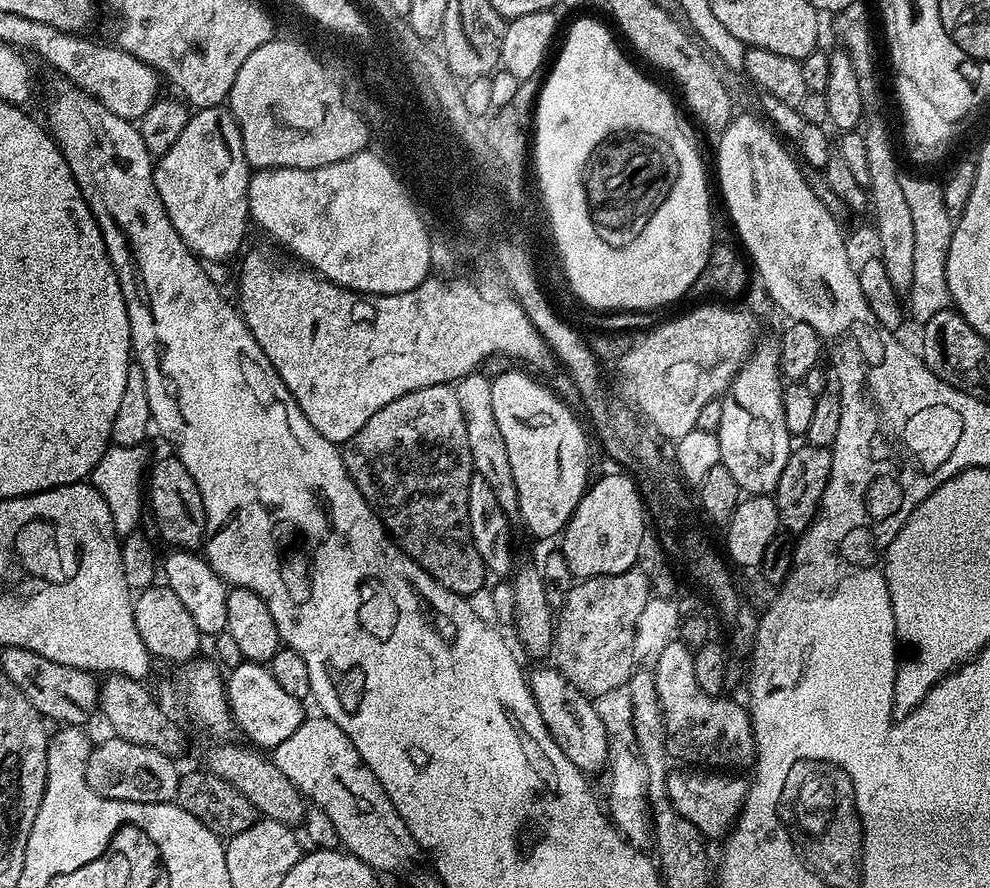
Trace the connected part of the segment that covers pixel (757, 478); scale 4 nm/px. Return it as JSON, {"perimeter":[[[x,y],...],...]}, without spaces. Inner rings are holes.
{"perimeter":[[[775,343],[764,344],[753,351],[740,367],[732,385],[723,397],[722,420],[715,430],[720,447],[720,463],[730,470],[741,493],[766,496],[775,493],[778,478],[786,470],[788,456],[794,447],[794,437],[786,426],[782,410],[784,384],[780,370],[780,349]]]}

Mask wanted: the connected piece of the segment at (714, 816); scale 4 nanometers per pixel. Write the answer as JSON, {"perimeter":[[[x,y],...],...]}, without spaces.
{"perimeter":[[[680,770],[684,772],[669,771],[666,778],[666,790],[670,802],[674,806],[674,810],[678,810],[678,814],[682,814],[682,818],[686,818],[686,822],[694,822],[694,826],[704,835],[705,838],[712,836],[727,837],[732,831],[736,820],[740,817],[740,812],[744,809],[744,803],[748,797],[747,779],[743,780],[740,774],[725,774],[720,770]]]}

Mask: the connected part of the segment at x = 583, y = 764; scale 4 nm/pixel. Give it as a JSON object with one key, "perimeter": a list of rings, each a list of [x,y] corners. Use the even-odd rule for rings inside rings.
{"perimeter":[[[559,667],[536,668],[527,673],[528,685],[532,691],[534,702],[538,706],[538,714],[542,714],[542,722],[546,722],[546,730],[558,742],[562,754],[574,762],[579,772],[585,774],[603,773],[605,764],[608,763],[610,739],[608,728],[600,717],[600,712],[595,708],[593,701],[577,690],[574,685],[560,673]]]}

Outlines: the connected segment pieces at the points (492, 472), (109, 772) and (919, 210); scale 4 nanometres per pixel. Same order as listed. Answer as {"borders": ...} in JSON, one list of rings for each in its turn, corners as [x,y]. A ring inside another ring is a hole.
{"borders":[[[[477,370],[457,380],[454,387],[458,394],[458,406],[462,406],[462,418],[466,422],[466,442],[470,446],[472,471],[477,476],[486,478],[486,483],[494,489],[498,506],[509,518],[520,515],[518,506],[518,486],[514,486],[514,469],[510,467],[510,458],[506,454],[506,442],[502,439],[502,430],[494,419],[494,390],[492,380]]],[[[119,738],[104,740],[93,747],[88,758],[88,785],[92,791],[104,796],[107,800],[125,800],[126,802],[142,802],[143,804],[171,804],[178,794],[178,782],[182,775],[176,769],[177,761],[158,750],[150,750],[150,746],[138,746],[134,742],[126,742]]],[[[901,175],[902,194],[906,194],[906,203],[910,205],[910,215],[914,222],[914,282],[910,282],[910,290],[906,294],[906,308],[917,320],[917,325],[923,326],[938,314],[938,310],[946,310],[952,304],[950,286],[946,282],[946,258],[954,227],[954,217],[946,210],[944,189],[932,180],[919,180],[916,176]]]]}

